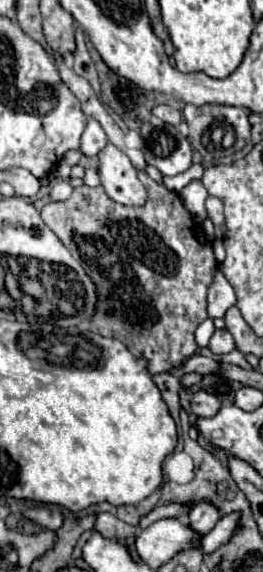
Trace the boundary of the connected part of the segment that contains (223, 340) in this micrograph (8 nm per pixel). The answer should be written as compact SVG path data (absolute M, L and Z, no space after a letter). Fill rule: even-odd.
M216 329L212 339L210 339L210 351L216 353L216 355L222 355L222 353L230 353L234 349L234 337L226 331L226 329Z

